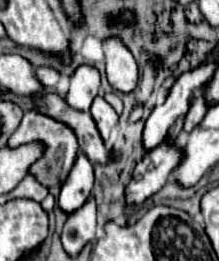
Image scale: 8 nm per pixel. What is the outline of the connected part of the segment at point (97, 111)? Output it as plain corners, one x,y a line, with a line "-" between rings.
99,95
99,97
93,101
93,105
91,105
91,117
93,117
95,123
97,123
97,129
99,129
101,139
107,141
111,129
113,129
113,127
117,125
117,121
119,121
119,115
115,113
115,109

